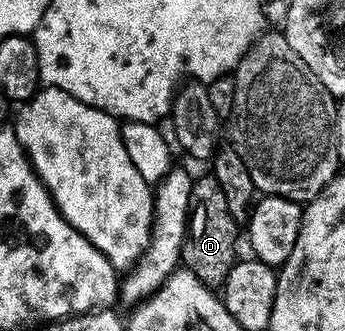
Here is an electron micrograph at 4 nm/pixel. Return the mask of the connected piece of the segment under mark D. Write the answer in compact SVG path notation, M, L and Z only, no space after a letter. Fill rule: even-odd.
M204 173L196 178L189 193L189 209L187 210L187 232L183 238L183 254L181 263L186 270L192 271L212 289L218 288L227 279L227 274L237 262L235 256L235 231L237 225L229 213L229 204L225 202L225 193L221 193L221 185L217 185L214 175Z

